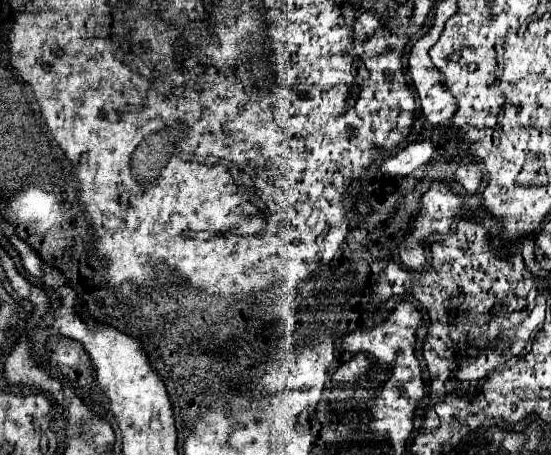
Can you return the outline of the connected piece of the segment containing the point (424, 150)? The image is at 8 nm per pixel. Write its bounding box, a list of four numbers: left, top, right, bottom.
[383,141,434,176]

